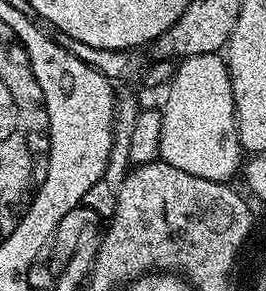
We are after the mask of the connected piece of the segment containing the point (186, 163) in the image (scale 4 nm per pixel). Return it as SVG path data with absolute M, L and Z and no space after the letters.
M221 53L181 59L168 83L166 103L161 108L161 161L213 182L228 182L244 160L244 151L235 126L235 100L231 76Z

